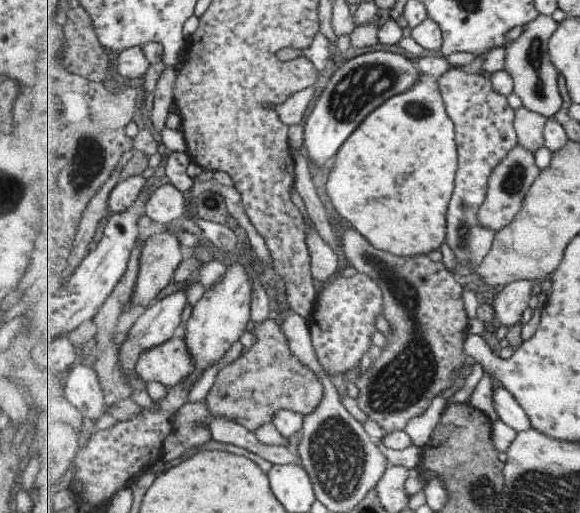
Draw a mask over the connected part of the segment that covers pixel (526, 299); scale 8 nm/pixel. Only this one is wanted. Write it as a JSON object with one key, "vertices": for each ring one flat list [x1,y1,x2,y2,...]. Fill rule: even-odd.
{"vertices":[[516,281,505,286,494,297,494,310,501,325,508,330,524,323,523,313,531,303,534,281]]}

